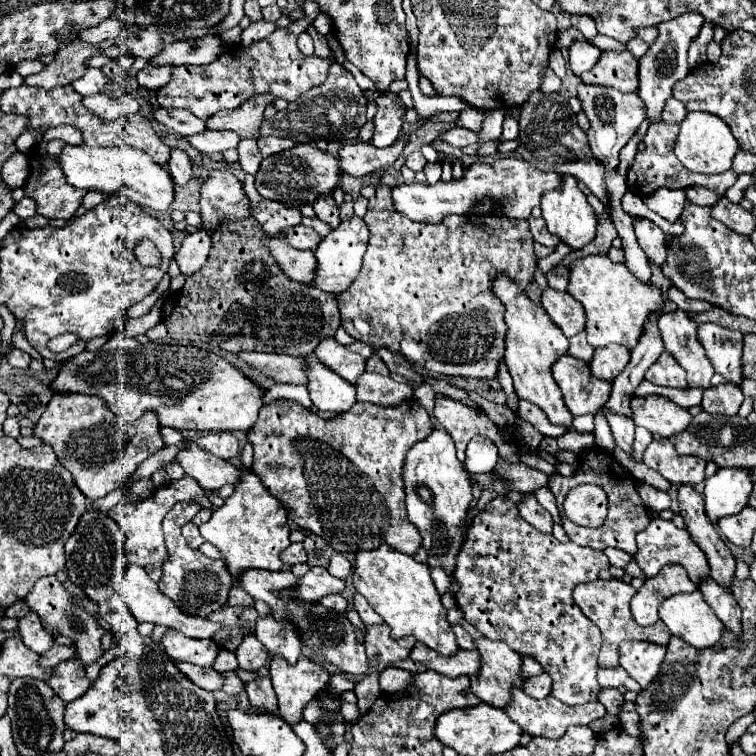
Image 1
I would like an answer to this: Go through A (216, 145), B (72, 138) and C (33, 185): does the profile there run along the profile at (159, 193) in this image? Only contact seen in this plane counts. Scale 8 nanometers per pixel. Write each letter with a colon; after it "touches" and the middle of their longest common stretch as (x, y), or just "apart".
A: apart
B: touches (74, 145)
C: touches (66, 178)

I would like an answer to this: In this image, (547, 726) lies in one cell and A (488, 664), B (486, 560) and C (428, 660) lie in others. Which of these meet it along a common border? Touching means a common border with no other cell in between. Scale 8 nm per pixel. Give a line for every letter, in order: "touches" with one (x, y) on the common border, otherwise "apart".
A: touches (511, 697)
B: touches (571, 705)
C: apart

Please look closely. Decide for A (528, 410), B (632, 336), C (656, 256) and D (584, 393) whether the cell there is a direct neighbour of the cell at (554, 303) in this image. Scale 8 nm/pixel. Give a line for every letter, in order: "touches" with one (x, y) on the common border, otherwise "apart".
A: apart
B: touches (581, 304)
C: apart
D: apart

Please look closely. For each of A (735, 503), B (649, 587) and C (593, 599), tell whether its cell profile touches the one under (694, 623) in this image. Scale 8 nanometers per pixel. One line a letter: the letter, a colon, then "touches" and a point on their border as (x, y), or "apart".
A: apart
B: touches (670, 596)
C: touches (666, 626)

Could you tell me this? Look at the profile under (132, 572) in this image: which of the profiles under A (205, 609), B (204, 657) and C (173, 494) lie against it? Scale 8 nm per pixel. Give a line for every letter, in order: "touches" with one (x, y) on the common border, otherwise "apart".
A: touches (177, 603)
B: touches (189, 636)
C: touches (136, 564)

